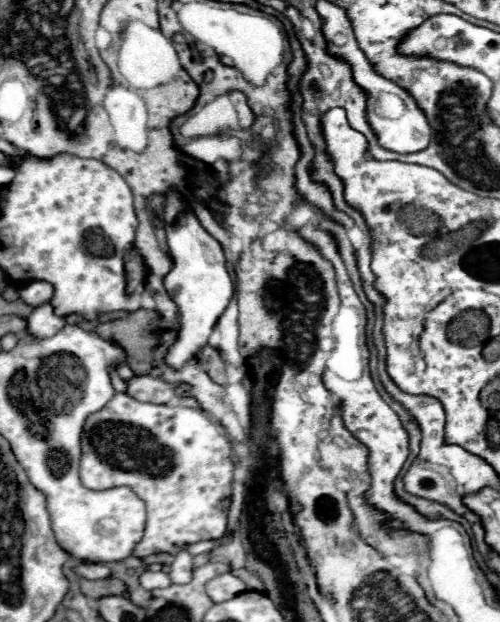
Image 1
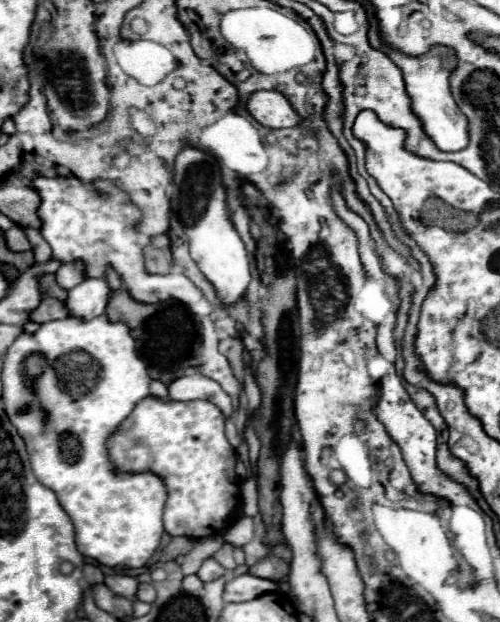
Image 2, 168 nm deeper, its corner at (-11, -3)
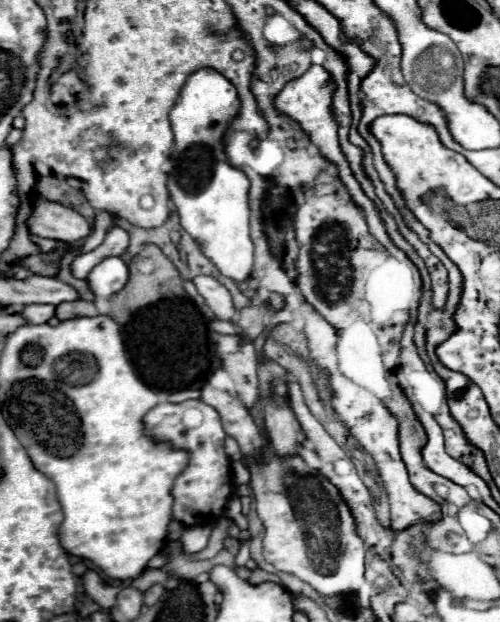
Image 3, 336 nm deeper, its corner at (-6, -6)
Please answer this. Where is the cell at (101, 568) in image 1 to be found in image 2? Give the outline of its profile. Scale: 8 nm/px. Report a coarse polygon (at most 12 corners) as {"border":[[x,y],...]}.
{"border":[[107,575],[111,591],[135,599],[139,581],[129,575]]}

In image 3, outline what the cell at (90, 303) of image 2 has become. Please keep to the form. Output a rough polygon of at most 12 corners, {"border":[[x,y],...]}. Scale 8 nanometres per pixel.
{"border":[[120,256],[100,260],[88,274],[96,298],[124,288],[130,268]]}

